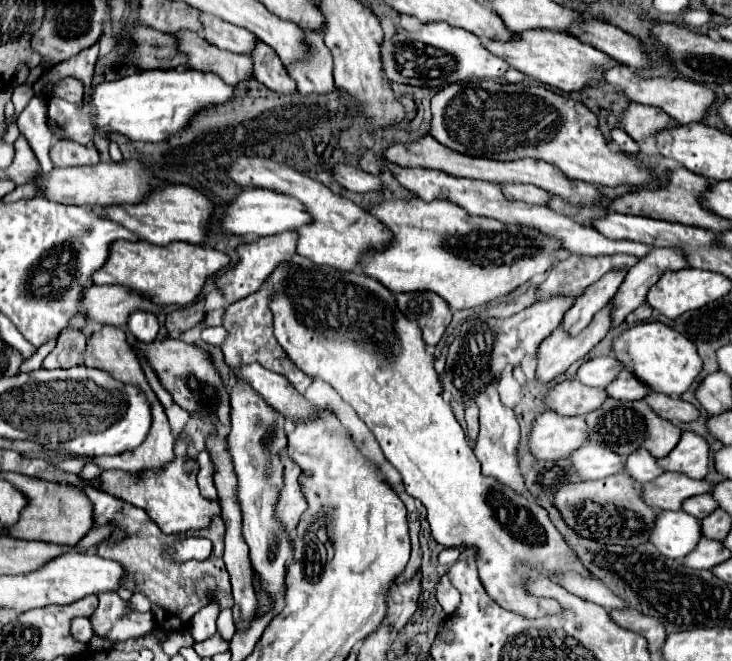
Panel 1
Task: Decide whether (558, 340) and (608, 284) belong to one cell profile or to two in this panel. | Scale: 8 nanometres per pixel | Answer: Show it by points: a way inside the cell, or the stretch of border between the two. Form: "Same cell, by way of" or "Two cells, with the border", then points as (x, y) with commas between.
Two cells, with the border (561, 325), (571, 335), (579, 334), (590, 324), (593, 317), (613, 299)

